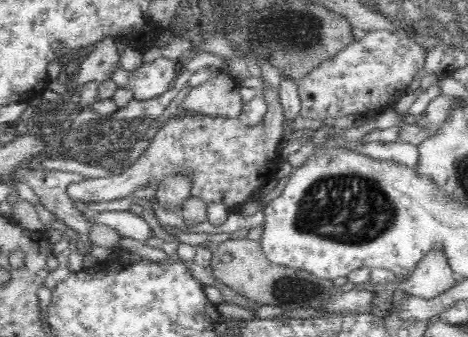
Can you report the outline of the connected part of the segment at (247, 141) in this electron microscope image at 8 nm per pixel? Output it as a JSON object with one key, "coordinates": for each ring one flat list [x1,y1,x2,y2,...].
{"coordinates":[[263,76,260,78,265,84,262,94,267,111,263,121,257,125,245,125,239,118,207,116,197,113,186,113,184,117,178,118,171,117,160,127,149,147,130,168,115,172,109,177,89,178,83,183,71,183,67,187,67,193,71,199,81,199,86,202,114,201,133,192,142,193,143,187,145,187,145,193,148,193,149,179,154,179,159,183,165,176,187,170,189,174,193,174,193,189,191,189,193,197,198,197,206,204,225,203,228,205,228,211,233,211,237,205,246,203,254,197,255,192,270,178,275,177,280,161,279,153,284,140,284,109,280,102,279,90,272,89]]}

